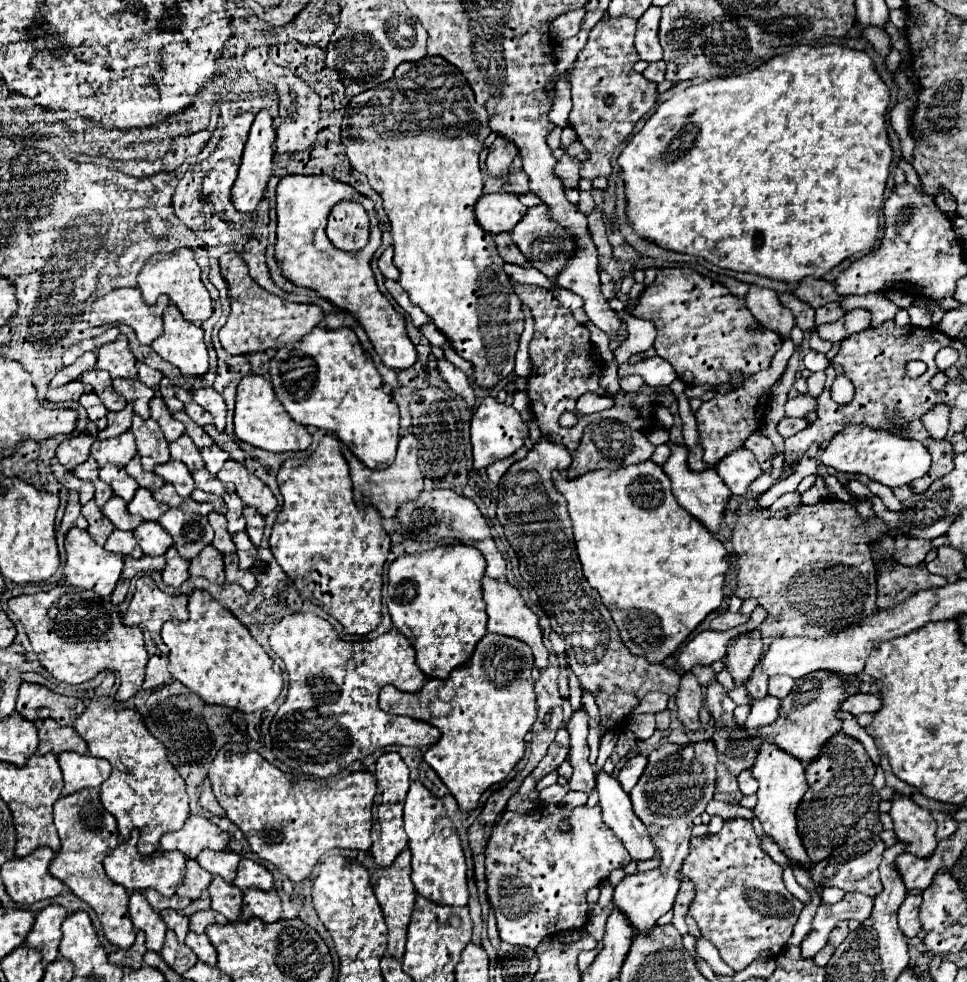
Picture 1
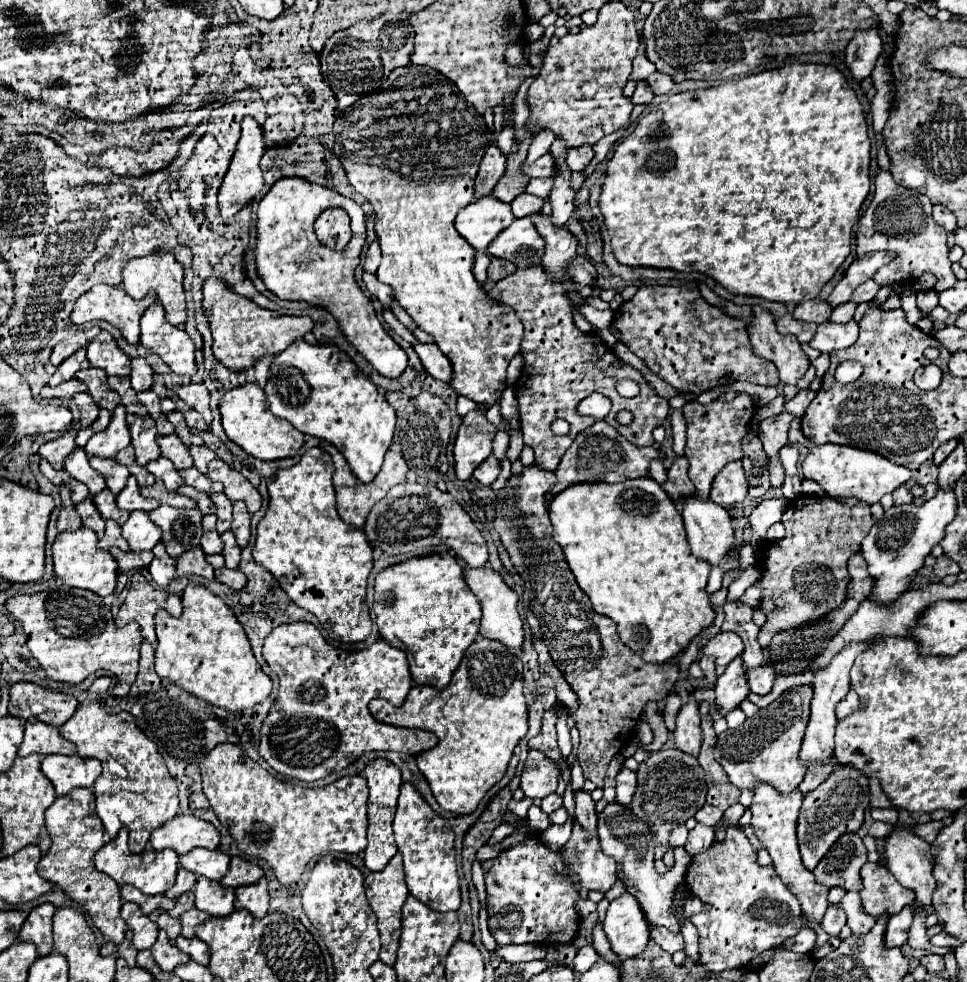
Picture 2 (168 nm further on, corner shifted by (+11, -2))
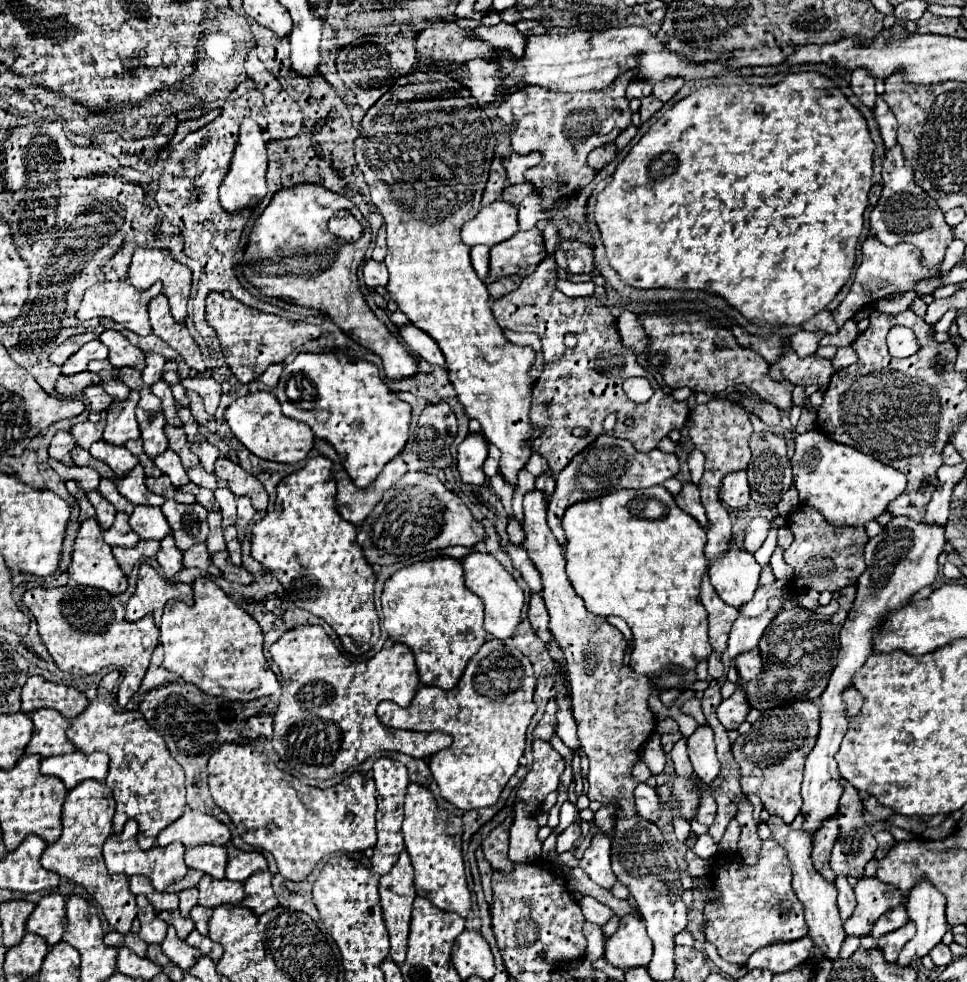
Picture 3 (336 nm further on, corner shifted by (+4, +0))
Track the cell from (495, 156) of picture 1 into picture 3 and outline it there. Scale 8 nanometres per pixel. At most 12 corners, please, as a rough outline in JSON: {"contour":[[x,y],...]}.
{"contour":[[503,158],[491,164],[483,206],[499,200],[507,182]]}

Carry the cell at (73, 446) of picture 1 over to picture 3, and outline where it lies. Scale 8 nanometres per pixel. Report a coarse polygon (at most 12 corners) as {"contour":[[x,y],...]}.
{"contour":[[61,430],[49,444],[49,456],[69,466],[75,438]]}

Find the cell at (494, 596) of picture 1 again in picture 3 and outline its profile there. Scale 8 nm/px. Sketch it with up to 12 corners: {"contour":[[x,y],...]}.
{"contour":[[491,556],[461,560],[465,586],[485,604],[483,628],[507,640],[523,590]]}

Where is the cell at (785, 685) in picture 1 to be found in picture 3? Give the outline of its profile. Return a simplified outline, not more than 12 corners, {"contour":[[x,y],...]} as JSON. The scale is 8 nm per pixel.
{"contour":[[757,650],[743,652],[735,666],[743,680],[757,680],[763,660]]}

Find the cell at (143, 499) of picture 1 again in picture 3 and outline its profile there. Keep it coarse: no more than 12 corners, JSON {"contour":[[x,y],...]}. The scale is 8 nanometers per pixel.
{"contour":[[141,466],[117,480],[119,492],[133,504],[147,504]]}

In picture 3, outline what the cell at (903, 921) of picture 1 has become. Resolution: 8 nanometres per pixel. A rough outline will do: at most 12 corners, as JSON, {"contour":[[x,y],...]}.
{"contour":[[909,920],[887,936],[877,946],[887,962],[895,962],[901,948],[915,936],[915,924]]}

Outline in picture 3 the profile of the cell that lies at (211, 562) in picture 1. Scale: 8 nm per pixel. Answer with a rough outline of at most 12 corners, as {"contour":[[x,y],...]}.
{"contour":[[205,544],[183,552],[185,568],[207,570],[211,566]]}

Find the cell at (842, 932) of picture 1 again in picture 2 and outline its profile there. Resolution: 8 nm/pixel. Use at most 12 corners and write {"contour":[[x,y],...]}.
{"contour":[[830,904],[822,928],[838,936],[846,914],[840,904]]}

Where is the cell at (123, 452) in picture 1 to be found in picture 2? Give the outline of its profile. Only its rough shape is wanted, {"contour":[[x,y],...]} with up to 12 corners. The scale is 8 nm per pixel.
{"contour":[[118,404],[108,428],[84,446],[88,456],[114,458],[130,446],[126,410]]}

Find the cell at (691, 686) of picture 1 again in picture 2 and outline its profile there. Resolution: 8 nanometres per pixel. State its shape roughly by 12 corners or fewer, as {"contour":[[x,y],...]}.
{"contour":[[694,696],[676,716],[674,748],[698,758],[700,714]]}

